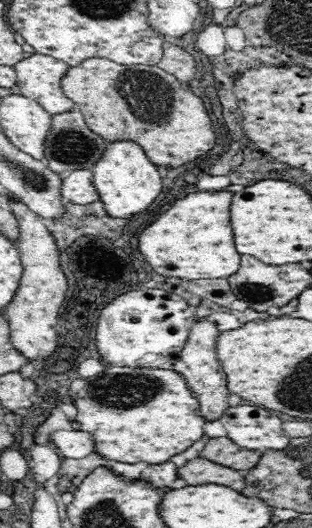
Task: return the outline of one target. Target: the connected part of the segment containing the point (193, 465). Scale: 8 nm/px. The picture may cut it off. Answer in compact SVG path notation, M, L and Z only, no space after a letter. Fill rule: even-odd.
M202 457L188 461L184 467L178 469L178 473L180 473L182 479L186 479L188 485L200 485L200 483L206 483L206 481L218 481L222 485L230 485L236 491L244 489L244 477L240 475L240 471L216 465L216 463L208 461L208 459L202 459Z

